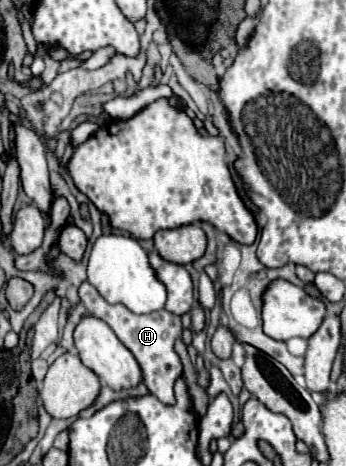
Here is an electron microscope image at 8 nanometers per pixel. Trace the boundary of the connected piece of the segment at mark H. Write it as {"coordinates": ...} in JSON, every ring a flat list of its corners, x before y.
{"coordinates":[[84,281,78,287,78,295,80,295,80,303,86,307,86,313,108,323,110,329,116,333,116,337,132,351,132,355,136,357,136,361,144,371,144,385,150,389,150,393,158,397,164,405,174,405,176,403,174,383,176,379,182,377,182,361,174,351,174,341,182,335,180,317,168,313,166,309,150,315,136,315,128,311,124,305,110,305,98,295,98,291,88,281]]}

